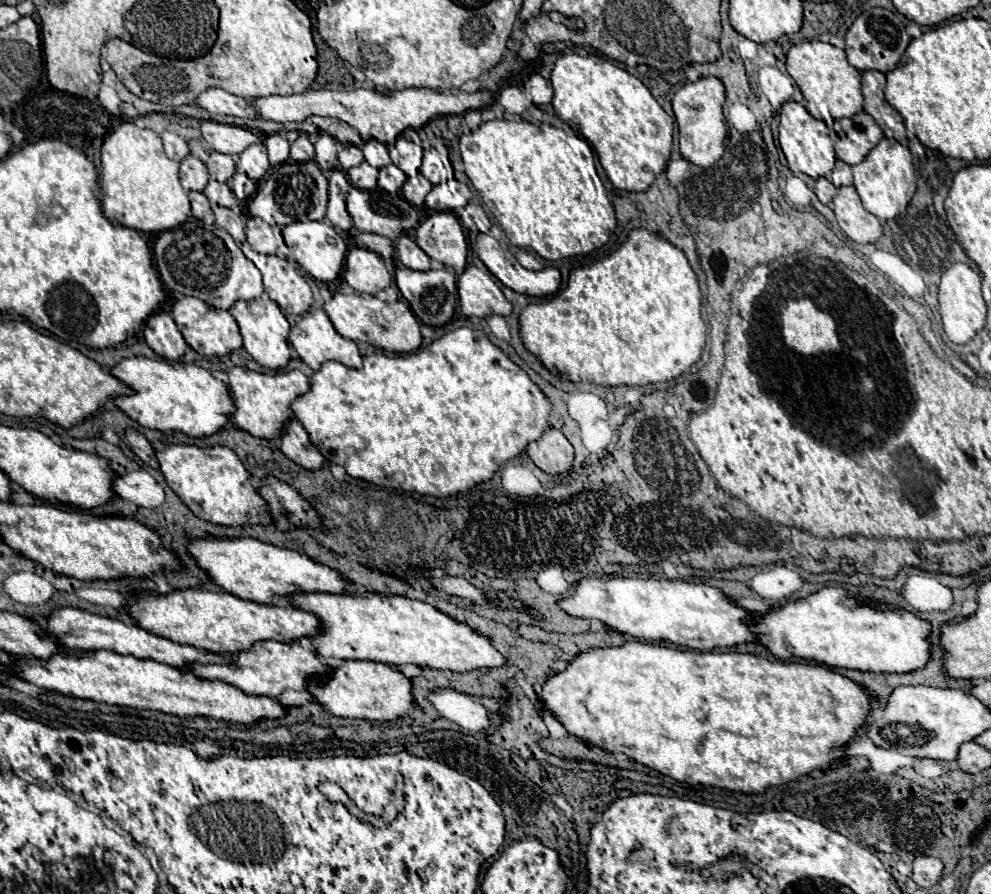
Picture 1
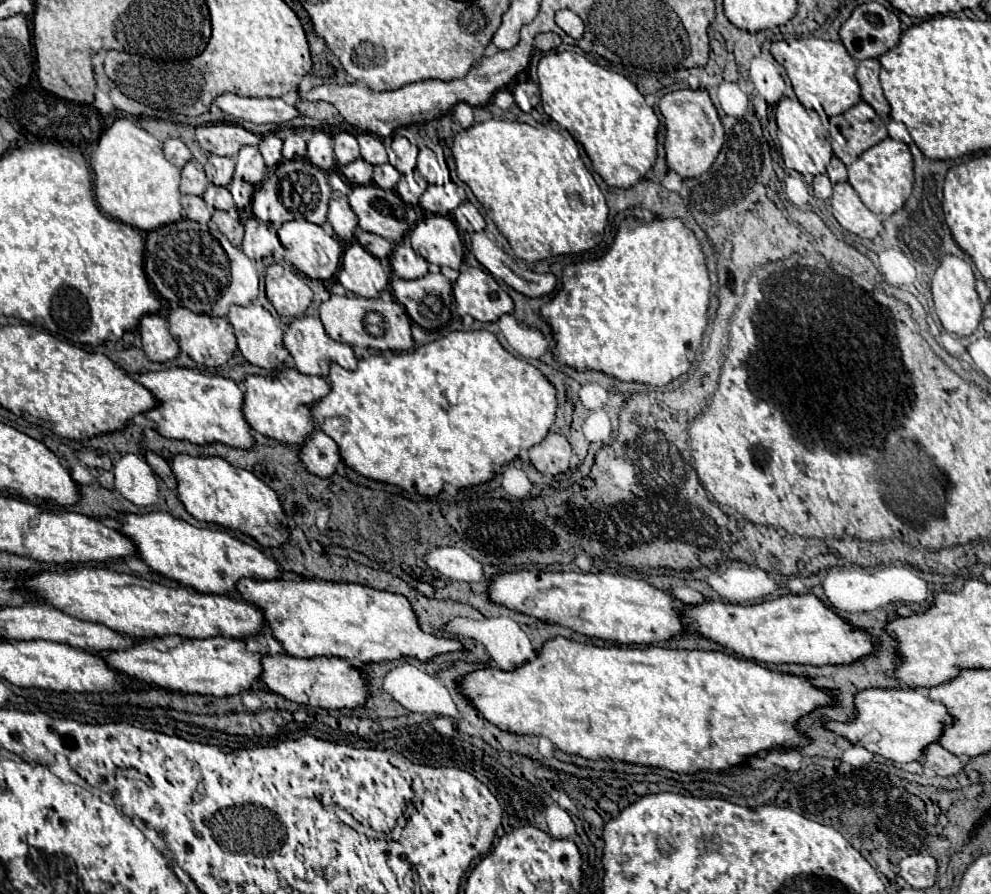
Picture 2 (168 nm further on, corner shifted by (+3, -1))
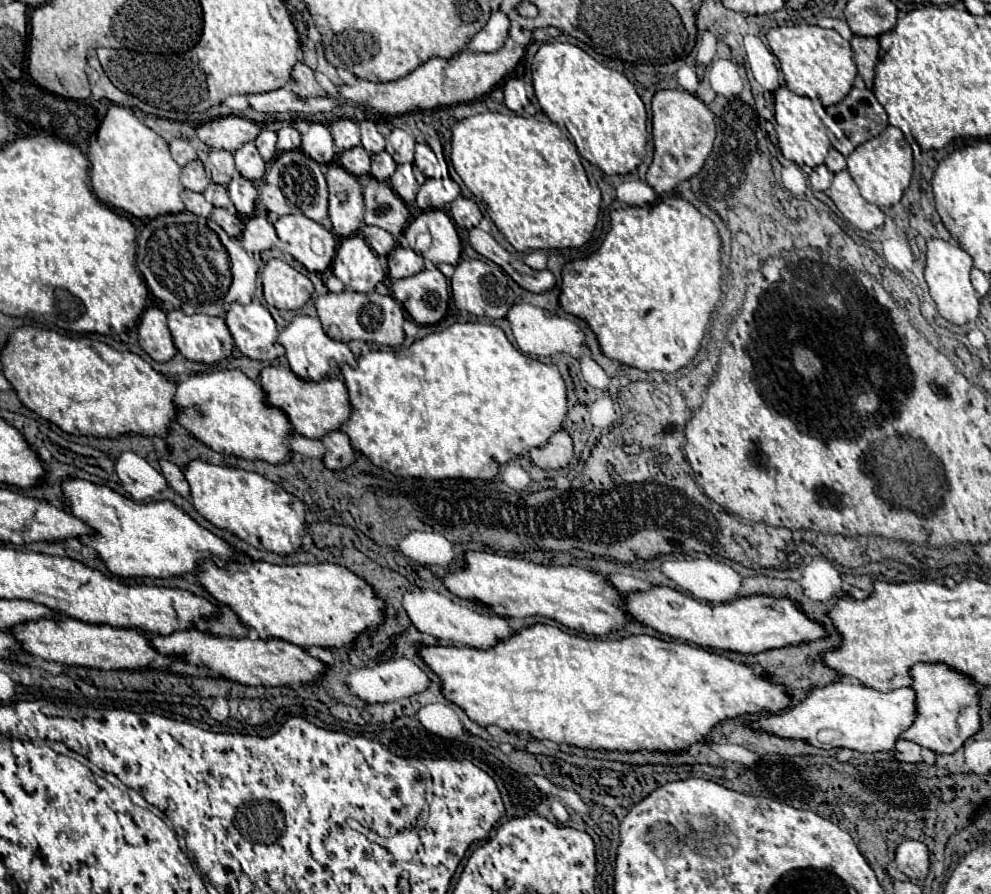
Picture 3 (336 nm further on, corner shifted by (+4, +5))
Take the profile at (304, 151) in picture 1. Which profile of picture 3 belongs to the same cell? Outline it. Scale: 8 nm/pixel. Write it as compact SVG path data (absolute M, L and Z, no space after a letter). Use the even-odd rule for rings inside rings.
M284 125L284 127L278 131L278 149L280 149L280 151L300 149L300 139L302 139L302 135L300 135L292 125Z

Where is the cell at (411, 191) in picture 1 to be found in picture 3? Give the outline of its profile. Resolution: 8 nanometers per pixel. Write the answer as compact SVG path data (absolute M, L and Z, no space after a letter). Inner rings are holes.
M410 163L396 167L396 173L392 175L390 185L408 205L416 203L416 193L420 189L420 183L416 181L416 177L412 173L412 165Z

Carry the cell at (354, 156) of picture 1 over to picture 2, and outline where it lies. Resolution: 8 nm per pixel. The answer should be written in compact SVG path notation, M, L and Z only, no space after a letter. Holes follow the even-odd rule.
M341 131L339 135L335 135L333 147L335 147L335 157L337 157L339 165L347 165L347 163L351 163L351 161L361 157L357 139L347 131Z

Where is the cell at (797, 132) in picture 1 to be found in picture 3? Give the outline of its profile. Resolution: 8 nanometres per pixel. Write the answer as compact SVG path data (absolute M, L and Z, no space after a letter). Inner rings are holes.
M780 87L774 93L775 119L786 135L784 138L778 138L778 147L782 149L782 155L798 165L822 165L831 148L828 135L826 135L826 126L821 117L826 117L826 109L820 101L812 100L808 97L798 97L786 87Z

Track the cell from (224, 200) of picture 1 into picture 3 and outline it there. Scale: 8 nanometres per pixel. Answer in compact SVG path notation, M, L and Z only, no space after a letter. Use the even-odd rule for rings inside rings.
M210 183L210 185L208 185L208 189L204 191L204 197L206 197L214 207L224 207L224 209L228 209L230 213L236 213L236 207L234 207L234 203L230 201L228 191L226 191L226 187L224 187L224 185Z

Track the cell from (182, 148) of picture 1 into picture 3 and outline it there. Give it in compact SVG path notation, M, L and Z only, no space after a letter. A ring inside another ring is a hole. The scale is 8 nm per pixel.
M174 139L174 141L170 141L168 145L170 145L170 153L172 153L174 161L176 161L180 167L184 167L186 163L198 159L194 147L192 147L188 141L184 141L184 139Z

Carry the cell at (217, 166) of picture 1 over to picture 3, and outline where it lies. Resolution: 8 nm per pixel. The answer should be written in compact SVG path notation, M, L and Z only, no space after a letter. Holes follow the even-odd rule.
M212 149L204 162L206 175L220 185L228 185L234 175L234 155L230 151Z

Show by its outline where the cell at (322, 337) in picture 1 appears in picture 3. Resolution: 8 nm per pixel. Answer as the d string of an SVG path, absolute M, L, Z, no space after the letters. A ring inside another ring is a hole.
M308 315L294 317L292 323L286 329L280 331L278 341L286 349L286 359L290 363L290 369L298 377L308 379L308 381L320 381L320 379L326 379L326 377L338 377L342 363L348 363L350 367L356 367L358 365L346 343L334 341L334 339L330 339L324 333L318 317L308 317Z

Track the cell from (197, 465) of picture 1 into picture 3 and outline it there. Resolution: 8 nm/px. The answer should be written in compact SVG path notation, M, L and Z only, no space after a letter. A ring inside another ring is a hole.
M192 459L184 469L190 485L190 499L196 511L220 529L226 529L254 547L278 555L290 555L300 547L300 535L306 531L304 505L270 479L244 469L220 467L204 459Z

